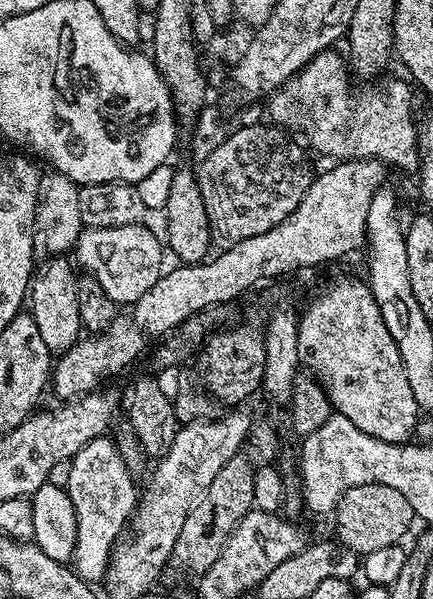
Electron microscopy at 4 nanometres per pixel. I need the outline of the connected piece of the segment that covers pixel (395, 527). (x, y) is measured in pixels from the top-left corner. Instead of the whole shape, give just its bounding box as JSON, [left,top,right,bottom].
[335,483,414,555]

